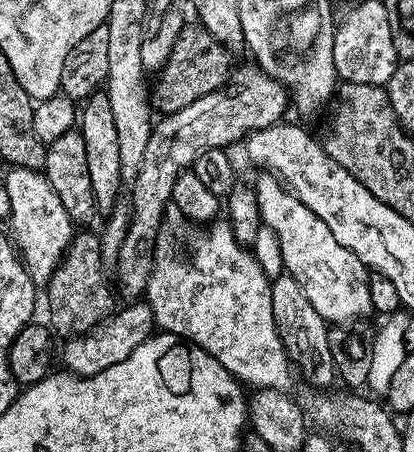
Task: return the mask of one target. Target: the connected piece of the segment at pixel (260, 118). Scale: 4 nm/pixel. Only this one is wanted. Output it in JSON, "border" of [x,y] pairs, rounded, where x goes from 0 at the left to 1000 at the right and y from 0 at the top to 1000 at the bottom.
{"border":[[[606,144],[580,157],[568,155],[539,199],[502,206],[464,223],[464,232],[444,232],[444,241],[425,250],[391,254],[384,272],[379,265],[370,274],[357,323],[348,327],[348,356],[338,356],[338,383],[329,383],[319,398],[324,436],[316,454],[309,454],[319,482],[280,584],[285,635],[307,653],[307,664],[331,664],[353,642],[353,624],[362,617],[372,527],[382,522],[401,460],[413,456],[430,389],[490,334],[502,334],[510,325],[553,327],[553,316],[565,316],[572,308],[575,314],[592,310],[606,290],[684,270],[688,254],[681,252],[691,246],[691,228],[696,237],[693,195],[630,148]]]}

